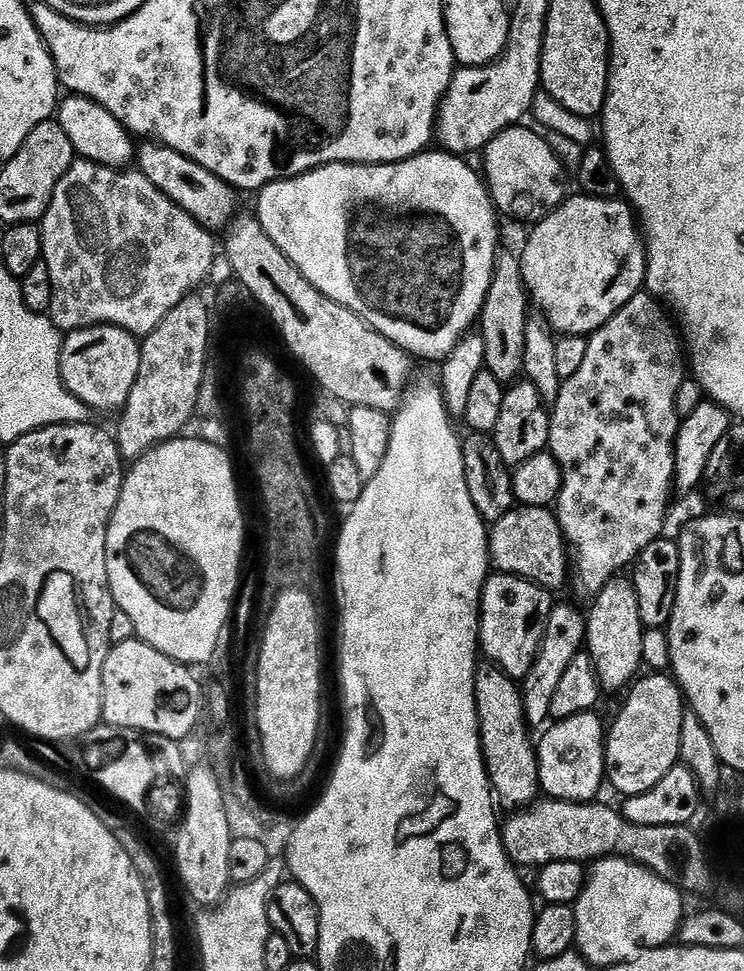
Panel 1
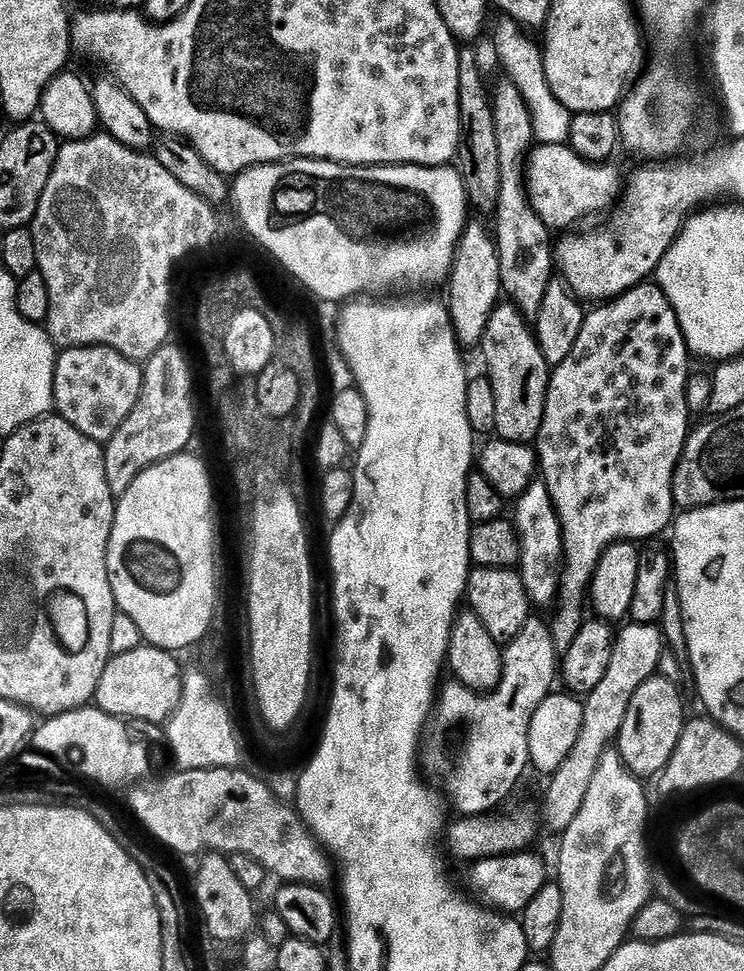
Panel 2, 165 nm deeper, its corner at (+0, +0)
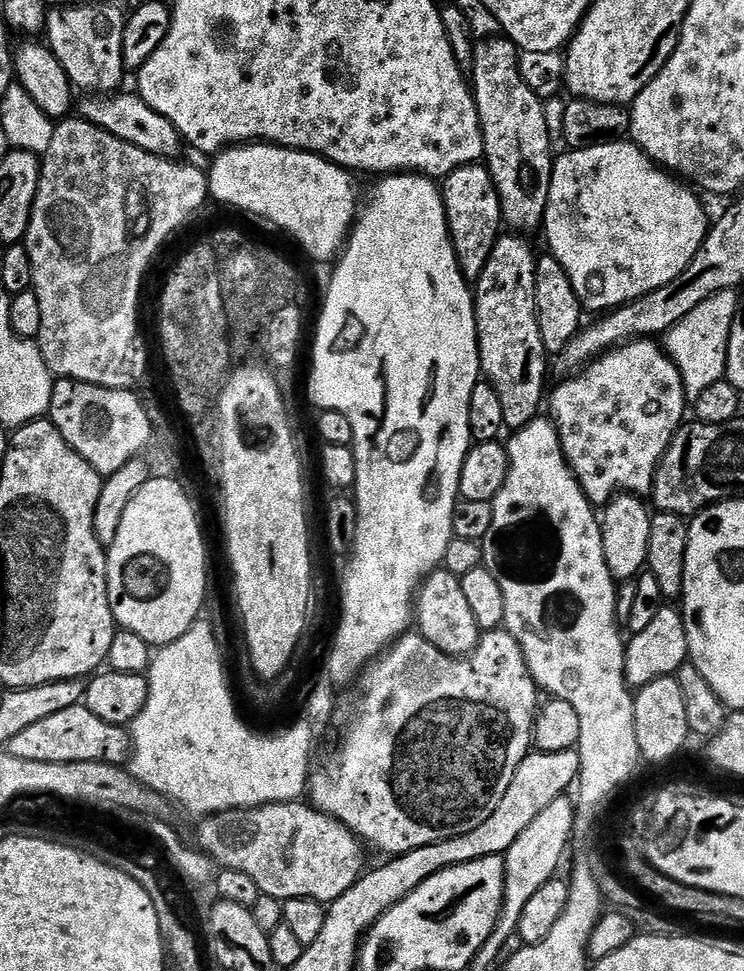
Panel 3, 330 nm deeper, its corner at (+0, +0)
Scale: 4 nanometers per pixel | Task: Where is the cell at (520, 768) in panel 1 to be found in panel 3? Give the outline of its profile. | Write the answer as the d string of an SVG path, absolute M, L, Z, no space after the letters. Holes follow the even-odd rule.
M437 570L423 581L414 600L414 624L419 635L449 654L467 654L480 645L482 629L474 618L474 610L470 610L460 577L447 570Z

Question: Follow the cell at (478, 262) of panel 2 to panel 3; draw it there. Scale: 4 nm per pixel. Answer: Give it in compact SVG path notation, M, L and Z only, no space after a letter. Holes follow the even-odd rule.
M480 162L463 164L448 173L442 184L442 191L444 209L448 214L448 228L452 231L452 244L456 247L460 268L469 281L475 282L482 274L497 240L502 235L500 194L491 172Z

